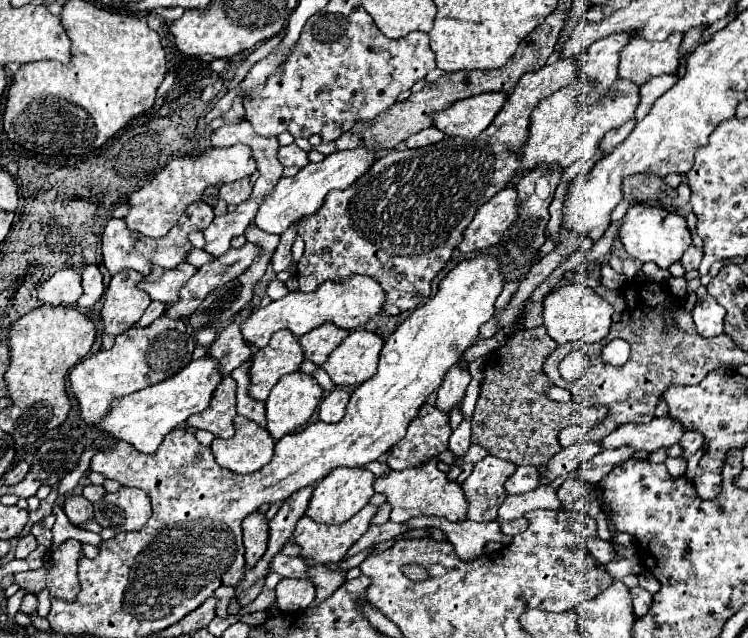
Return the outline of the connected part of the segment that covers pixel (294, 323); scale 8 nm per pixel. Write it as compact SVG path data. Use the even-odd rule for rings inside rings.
M350 275L344 281L324 281L316 291L302 293L290 291L286 297L272 301L268 307L256 307L246 325L242 325L242 335L256 347L264 347L272 335L280 329L290 329L296 337L320 327L322 323L334 323L344 329L358 329L384 313L386 293L374 277Z

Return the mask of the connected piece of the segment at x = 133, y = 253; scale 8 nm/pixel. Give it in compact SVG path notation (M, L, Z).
M204 201L192 203L186 213L180 217L178 225L174 225L168 235L160 237L160 239L152 239L152 237L144 237L132 229L126 227L124 219L110 219L104 227L104 235L102 235L102 257L104 257L104 265L110 271L110 275L120 273L122 269L136 269L142 275L152 273L154 267L162 267L162 269L176 269L180 263L186 261L188 253L192 251L192 243L188 241L188 235L192 231L204 231L210 221L214 219L214 211L210 205L206 205Z

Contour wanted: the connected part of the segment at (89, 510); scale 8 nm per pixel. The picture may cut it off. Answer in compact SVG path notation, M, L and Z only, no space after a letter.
M66 497L64 501L64 513L74 525L82 525L86 521L94 519L94 505L86 497Z

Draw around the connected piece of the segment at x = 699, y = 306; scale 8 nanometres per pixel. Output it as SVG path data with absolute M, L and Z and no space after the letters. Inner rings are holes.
M706 295L702 301L698 301L692 315L694 315L698 335L714 337L722 333L722 321L724 321L726 309L722 309L718 301L714 301L714 297Z

